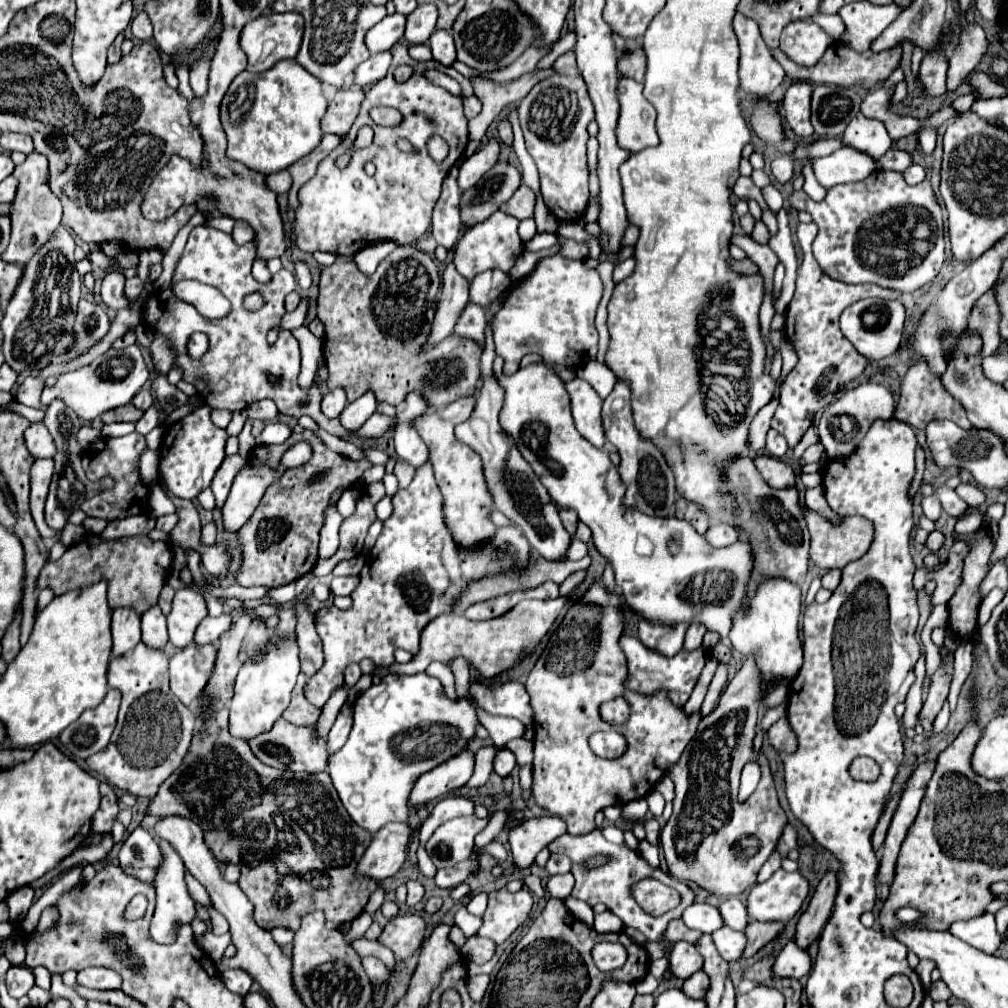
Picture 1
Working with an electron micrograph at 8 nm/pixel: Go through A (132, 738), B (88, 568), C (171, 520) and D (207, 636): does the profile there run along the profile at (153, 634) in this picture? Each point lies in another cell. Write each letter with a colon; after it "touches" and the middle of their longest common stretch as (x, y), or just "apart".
A: touches (141, 637)
B: touches (148, 608)
C: apart
D: apart

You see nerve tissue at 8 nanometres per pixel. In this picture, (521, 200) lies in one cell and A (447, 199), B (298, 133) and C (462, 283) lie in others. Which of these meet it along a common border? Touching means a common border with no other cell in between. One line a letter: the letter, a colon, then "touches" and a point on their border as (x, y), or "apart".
A: apart
B: apart
C: apart

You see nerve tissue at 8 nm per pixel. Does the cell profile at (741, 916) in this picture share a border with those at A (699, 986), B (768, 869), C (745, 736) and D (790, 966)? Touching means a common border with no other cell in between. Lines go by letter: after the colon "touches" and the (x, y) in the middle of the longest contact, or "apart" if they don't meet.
A: apart
B: apart
C: touches (731, 896)
D: apart

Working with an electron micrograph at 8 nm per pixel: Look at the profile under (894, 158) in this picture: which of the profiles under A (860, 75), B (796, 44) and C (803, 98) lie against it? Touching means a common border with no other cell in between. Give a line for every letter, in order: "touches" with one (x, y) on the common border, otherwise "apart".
A: apart
B: apart
C: apart

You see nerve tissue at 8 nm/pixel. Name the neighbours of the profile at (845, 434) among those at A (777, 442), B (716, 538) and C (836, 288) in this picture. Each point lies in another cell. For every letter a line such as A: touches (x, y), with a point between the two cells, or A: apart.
A: apart
B: apart
C: touches (831, 401)

